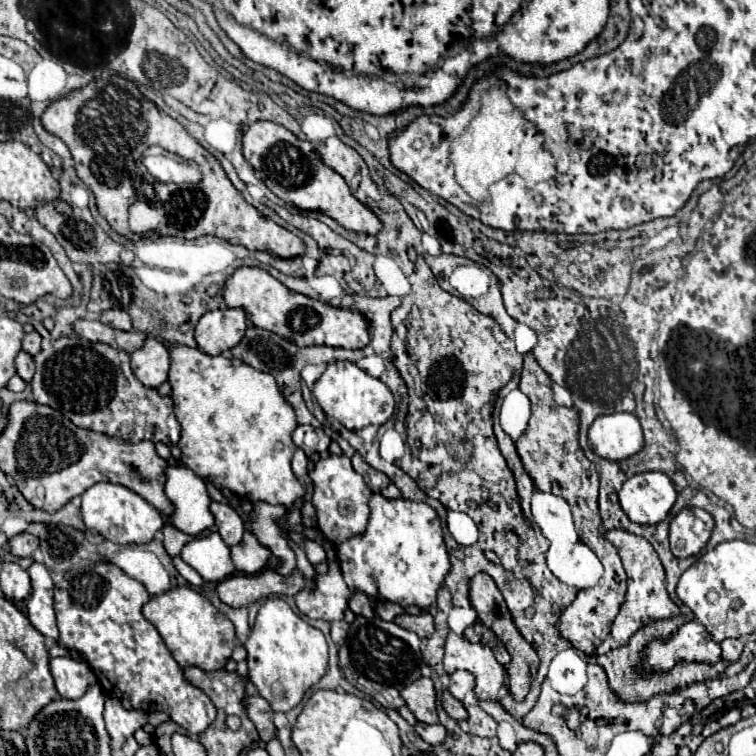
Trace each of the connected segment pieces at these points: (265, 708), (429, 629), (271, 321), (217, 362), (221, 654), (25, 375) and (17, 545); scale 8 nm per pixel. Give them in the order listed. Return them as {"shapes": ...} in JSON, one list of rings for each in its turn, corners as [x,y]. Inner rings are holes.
{"shapes":[[[[254,693],[254,695],[250,695],[246,699],[246,709],[248,709],[248,717],[252,719],[252,723],[258,729],[260,739],[262,741],[270,741],[274,737],[274,733],[276,733],[274,721],[272,721],[274,711],[272,711],[270,703],[264,697],[260,697],[258,693]]],[[[402,613],[394,619],[396,625],[408,629],[408,631],[414,631],[420,639],[424,637],[430,637],[434,633],[434,619],[430,613],[424,613],[424,615],[410,615],[410,613]]],[[[258,267],[236,269],[224,285],[224,301],[228,307],[246,309],[246,315],[252,321],[252,325],[260,329],[268,329],[284,339],[292,339],[300,347],[330,345],[330,347],[344,347],[344,349],[364,349],[370,343],[368,323],[360,313],[342,307],[332,307],[328,303],[310,299],[302,293],[290,291],[268,271]]],[[[164,339],[160,341],[168,347],[172,359],[168,381],[172,385],[170,397],[174,401],[174,413],[182,425],[178,441],[182,451],[180,463],[192,469],[200,479],[210,481],[218,489],[230,489],[242,499],[292,507],[292,503],[304,495],[304,487],[298,483],[290,467],[292,455],[296,451],[292,431],[298,427],[298,421],[294,407],[284,399],[276,379],[270,373],[258,371],[244,361],[228,355],[210,357],[196,347],[174,345]]],[[[176,587],[164,595],[152,597],[144,605],[142,613],[158,629],[172,657],[182,669],[190,665],[196,665],[204,671],[222,669],[234,651],[236,635],[232,621],[220,613],[206,597],[192,591],[190,587]]],[[[20,351],[18,357],[16,357],[16,369],[18,369],[18,375],[24,381],[30,381],[32,375],[34,375],[34,359],[32,359],[32,355],[28,355],[26,351]]],[[[20,533],[8,541],[10,553],[16,557],[32,557],[32,553],[38,549],[38,545],[40,545],[40,539],[30,533]]]]}

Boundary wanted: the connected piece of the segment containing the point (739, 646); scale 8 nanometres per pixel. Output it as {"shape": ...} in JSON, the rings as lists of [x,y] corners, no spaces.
{"shape":[[[724,639],[720,645],[722,645],[722,659],[726,659],[730,663],[738,661],[738,657],[740,657],[740,653],[744,649],[742,639]]]}

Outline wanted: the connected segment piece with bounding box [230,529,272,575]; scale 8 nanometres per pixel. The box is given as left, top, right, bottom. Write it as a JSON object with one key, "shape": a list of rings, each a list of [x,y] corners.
{"shape":[[[246,529],[244,533],[244,539],[240,541],[240,545],[234,545],[230,549],[230,557],[236,565],[238,571],[246,573],[246,575],[254,575],[258,571],[262,571],[270,559],[270,549],[264,547],[256,535],[252,531]]]}

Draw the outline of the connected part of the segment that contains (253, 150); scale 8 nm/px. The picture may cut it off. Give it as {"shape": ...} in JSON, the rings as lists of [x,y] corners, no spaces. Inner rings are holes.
{"shape":[[[256,121],[244,131],[242,145],[246,161],[252,163],[266,187],[282,201],[304,211],[322,211],[336,219],[344,229],[356,233],[376,235],[382,229],[382,221],[350,193],[346,181],[334,169],[324,165],[312,143],[300,141],[286,127],[272,121]]]}

